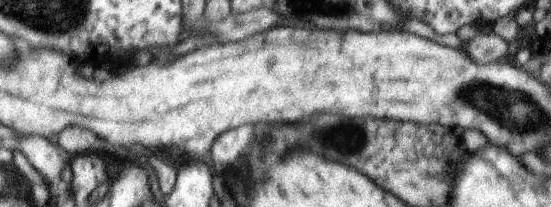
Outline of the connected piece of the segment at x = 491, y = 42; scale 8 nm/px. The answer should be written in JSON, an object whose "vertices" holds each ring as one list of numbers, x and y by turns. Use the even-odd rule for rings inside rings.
{"vertices":[[478,34,473,39,467,40,460,49,470,58,480,64,495,63,502,56,508,55,508,44,494,34]]}

